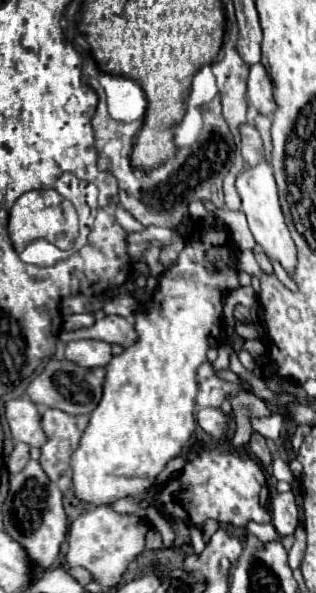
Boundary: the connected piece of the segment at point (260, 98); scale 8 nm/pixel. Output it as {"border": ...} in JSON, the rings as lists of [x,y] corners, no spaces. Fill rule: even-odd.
{"border":[[[261,63],[251,65],[251,73],[247,81],[247,99],[261,115],[273,115],[277,109],[271,79]]]}

